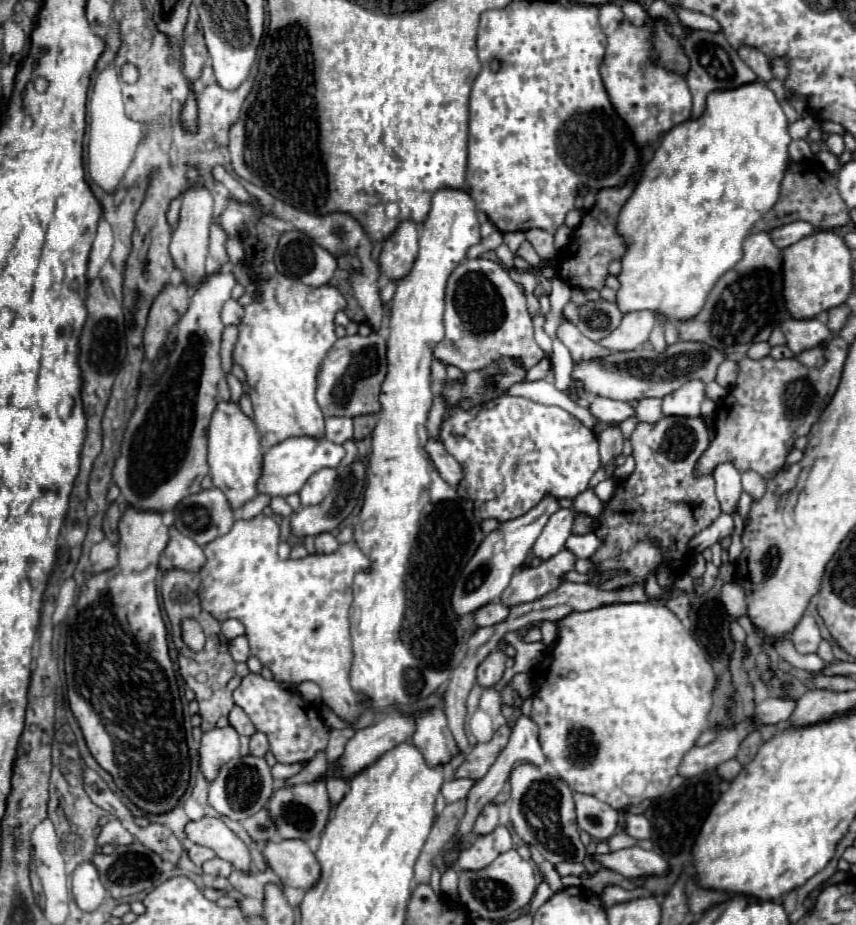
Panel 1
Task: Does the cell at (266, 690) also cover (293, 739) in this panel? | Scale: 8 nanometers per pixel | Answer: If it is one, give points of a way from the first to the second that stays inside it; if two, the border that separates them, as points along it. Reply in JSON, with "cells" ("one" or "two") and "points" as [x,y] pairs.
{"cells":"one","points":[[281,699],[291,740]]}

